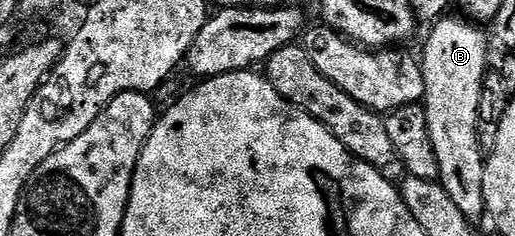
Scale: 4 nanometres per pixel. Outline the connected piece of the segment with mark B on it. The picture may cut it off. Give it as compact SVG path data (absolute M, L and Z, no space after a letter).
M443 16L433 23L431 30L434 31L426 42L426 51L420 54L426 89L424 105L432 148L436 148L436 160L440 160L438 178L442 187L466 218L478 220L486 214L486 158L478 142L478 109L482 103L482 82L488 73L486 34L481 25L465 17L450 17Z

